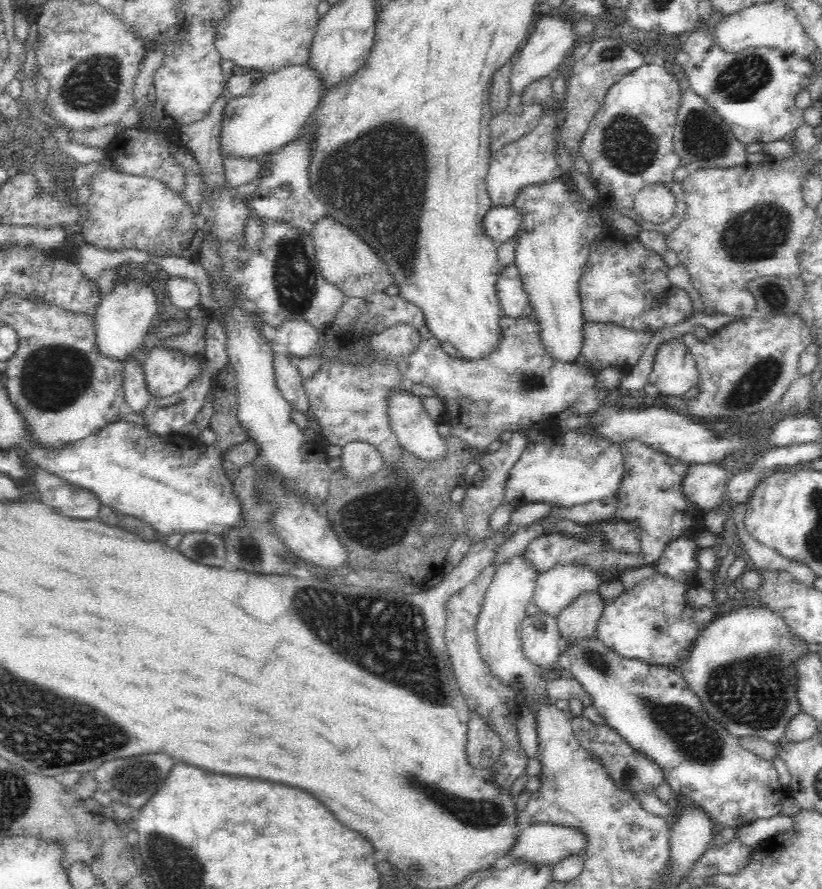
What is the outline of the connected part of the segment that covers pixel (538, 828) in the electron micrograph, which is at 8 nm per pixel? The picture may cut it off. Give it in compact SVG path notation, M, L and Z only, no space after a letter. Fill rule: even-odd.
M534 823L520 830L518 843L508 852L514 859L556 864L563 858L584 853L587 837L581 828L558 823Z

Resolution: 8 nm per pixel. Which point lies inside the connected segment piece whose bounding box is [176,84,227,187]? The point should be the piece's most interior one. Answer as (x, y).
(202, 139)

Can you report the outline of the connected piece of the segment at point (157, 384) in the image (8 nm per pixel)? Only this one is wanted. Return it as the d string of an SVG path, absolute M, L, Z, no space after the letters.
M157 345L143 357L146 383L152 397L180 392L204 372L204 356L191 356L181 349Z

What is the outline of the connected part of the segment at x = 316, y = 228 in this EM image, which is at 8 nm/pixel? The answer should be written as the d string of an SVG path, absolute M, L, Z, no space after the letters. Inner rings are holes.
M328 215L322 216L312 226L310 232L315 248L315 257L320 272L330 284L341 290L348 297L367 297L376 291L384 291L394 283L392 273L380 253L364 242L360 233L336 222Z

